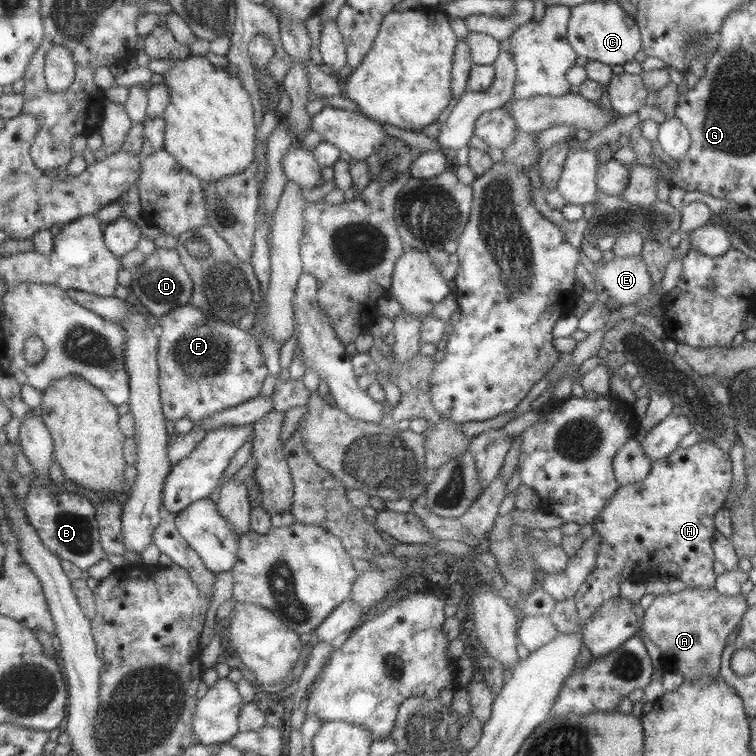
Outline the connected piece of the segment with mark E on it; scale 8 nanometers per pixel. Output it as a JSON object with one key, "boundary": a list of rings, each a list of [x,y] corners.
{"boundary":[[[640,255],[637,258],[614,257],[609,262],[601,261],[601,263],[604,263],[602,267],[598,267],[598,264],[595,263],[596,266],[589,270],[589,274],[593,274],[601,284],[599,290],[607,291],[610,305],[633,304],[652,293],[653,282]]]}

